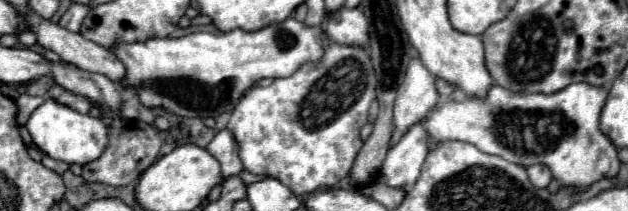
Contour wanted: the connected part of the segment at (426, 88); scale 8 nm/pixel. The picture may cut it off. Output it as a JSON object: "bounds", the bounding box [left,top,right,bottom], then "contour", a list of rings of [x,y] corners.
{"bounds":[389,59,439,147],"contour":[[[411,59],[405,81],[401,83],[399,91],[397,91],[397,99],[395,99],[395,111],[393,111],[393,143],[389,143],[389,147],[397,145],[401,141],[401,137],[405,135],[405,131],[415,125],[417,121],[421,121],[439,101],[437,89],[435,89],[435,77],[423,67],[423,63],[419,59]]]}

